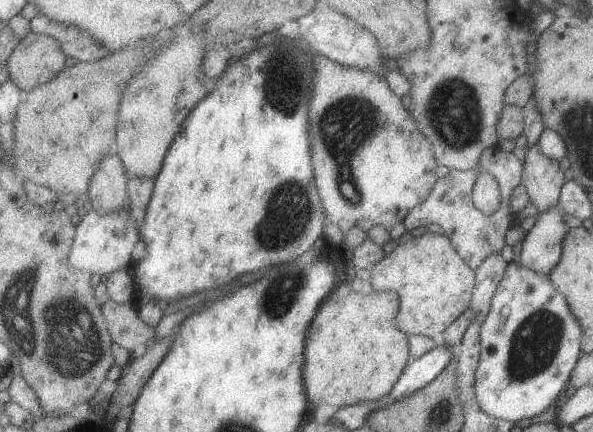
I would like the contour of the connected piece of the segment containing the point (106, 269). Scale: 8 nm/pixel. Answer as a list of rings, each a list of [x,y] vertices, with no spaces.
[[[90,210],[78,226],[76,243],[70,256],[70,263],[76,271],[89,271],[101,276],[127,269],[133,264],[133,252],[139,244],[139,228],[132,211],[119,211],[110,215]]]

